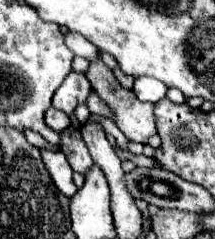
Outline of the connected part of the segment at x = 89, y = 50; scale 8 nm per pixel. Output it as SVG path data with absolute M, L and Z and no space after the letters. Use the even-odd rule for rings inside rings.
M66 33L66 47L74 55L80 55L88 61L94 61L98 56L98 49L90 41L86 41L82 35L76 35L76 33Z

